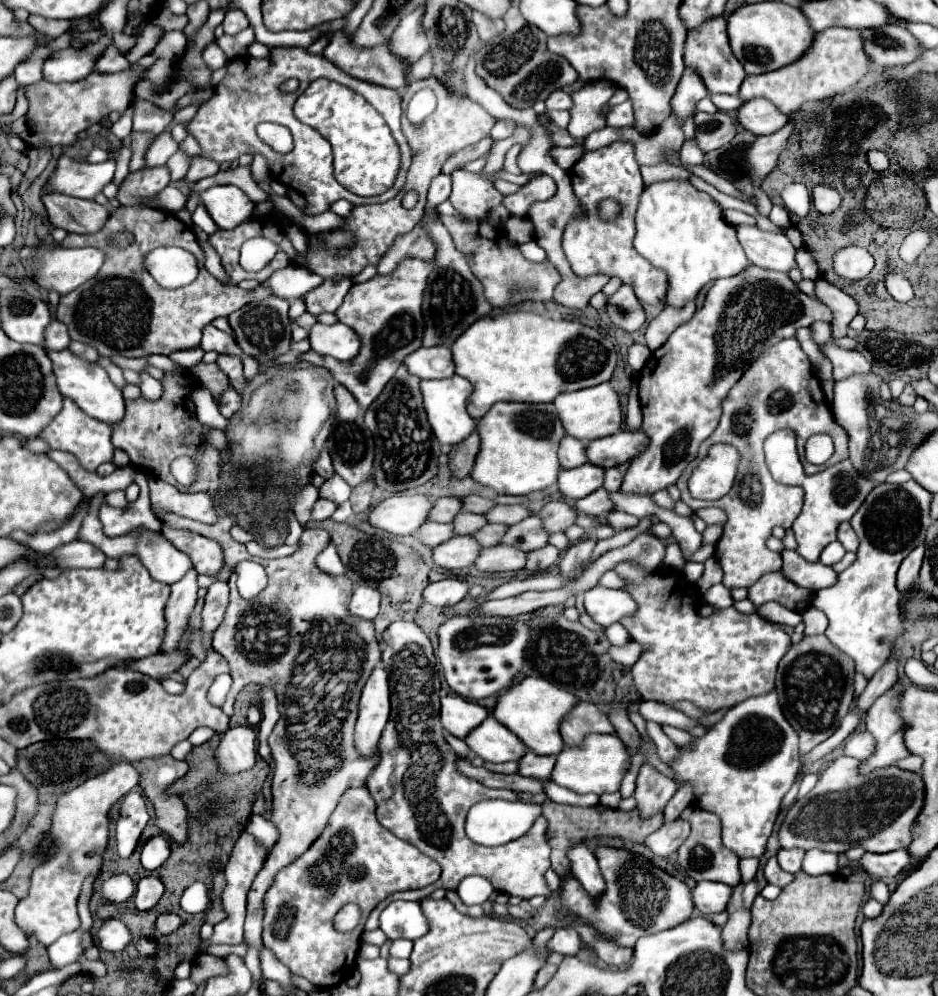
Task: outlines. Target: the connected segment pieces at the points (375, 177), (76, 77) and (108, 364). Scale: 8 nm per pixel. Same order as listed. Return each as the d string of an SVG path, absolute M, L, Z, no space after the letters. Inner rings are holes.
M316 79L298 99L294 105L294 115L308 127L316 129L330 145L334 153L334 175L348 191L368 197L368 195L380 195L386 189L390 189L396 181L398 169L400 169L400 149L386 125L386 121L376 113L376 109L366 103L364 97L354 93L352 89L346 89L344 85L338 85L330 79Z
M110 35L100 37L100 41L90 43L82 49L62 49L54 51L46 61L44 61L44 79L50 83L74 83L82 81L88 77L94 67L98 57L106 51L106 47L112 43Z
M100 357L100 359L98 359L98 365L102 365L102 369L106 369L106 373L110 375L110 379L112 379L112 381L128 385L128 381L124 379L124 373L122 373L122 369L120 369L118 365L114 365L110 359L106 359L106 357Z

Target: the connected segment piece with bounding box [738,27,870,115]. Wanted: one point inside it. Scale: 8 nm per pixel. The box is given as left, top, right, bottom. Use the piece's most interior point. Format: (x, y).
(836, 61)

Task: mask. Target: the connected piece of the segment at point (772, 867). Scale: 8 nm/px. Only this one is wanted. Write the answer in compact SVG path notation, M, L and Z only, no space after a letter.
M772 857L772 859L766 863L766 867L764 867L764 877L766 877L768 883L778 885L778 887L786 887L786 885L790 885L790 883L794 881L794 875L790 875L790 873L786 873L786 871L782 871L782 869L778 867L776 857Z

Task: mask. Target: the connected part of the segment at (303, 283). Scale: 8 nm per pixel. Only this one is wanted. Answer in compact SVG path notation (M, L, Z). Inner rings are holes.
M288 265L284 269L274 271L264 285L272 291L272 295L282 299L298 299L304 297L310 289L318 287L324 279L318 277L314 271L300 267L300 265Z

